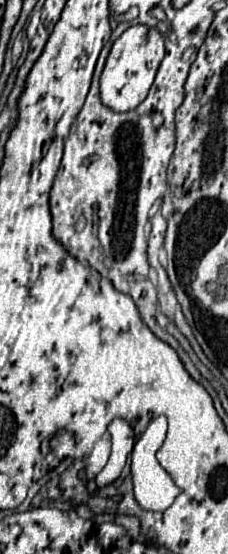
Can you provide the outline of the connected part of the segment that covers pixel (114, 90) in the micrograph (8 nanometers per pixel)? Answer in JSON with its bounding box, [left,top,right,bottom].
[101,24,165,110]

